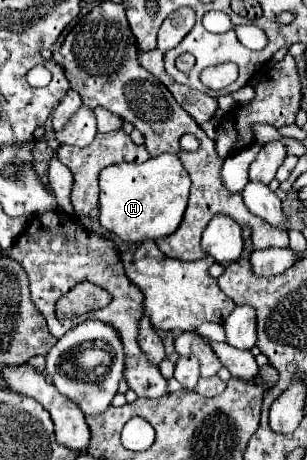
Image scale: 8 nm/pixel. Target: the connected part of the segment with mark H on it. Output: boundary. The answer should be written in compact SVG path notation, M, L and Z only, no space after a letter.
M161 154L157 158L151 158L143 164L113 164L107 166L99 176L101 196L99 196L99 222L101 228L115 234L123 242L129 244L141 244L145 240L159 240L165 236L171 236L183 218L187 196L191 188L191 178L187 170L181 164L181 158L175 154Z

